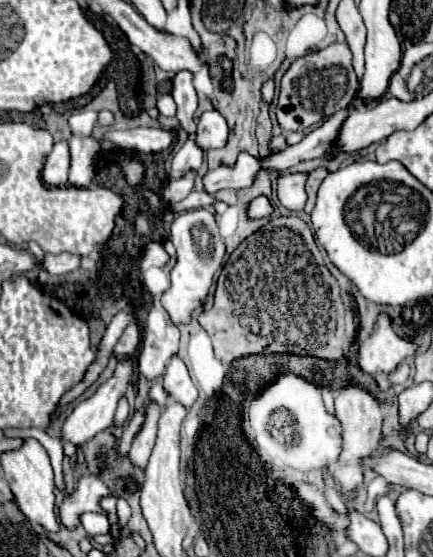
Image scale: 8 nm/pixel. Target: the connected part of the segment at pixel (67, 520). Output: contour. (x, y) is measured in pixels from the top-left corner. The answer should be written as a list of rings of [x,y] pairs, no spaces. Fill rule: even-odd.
[[[95,475],[81,477],[79,483],[77,483],[75,493],[59,505],[61,523],[67,525],[67,527],[75,527],[75,525],[79,525],[79,515],[81,513],[101,511],[99,497],[109,495],[111,491],[113,491],[113,487],[105,485],[105,481],[95,477]]]

